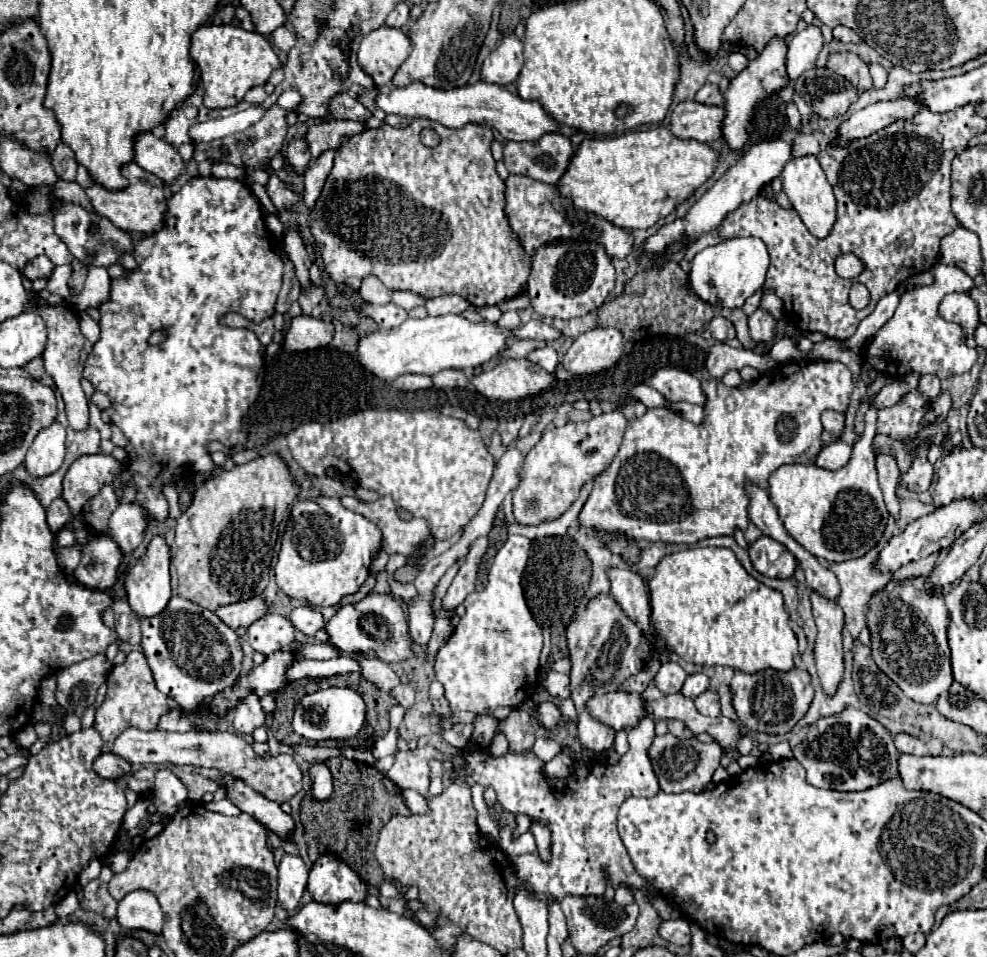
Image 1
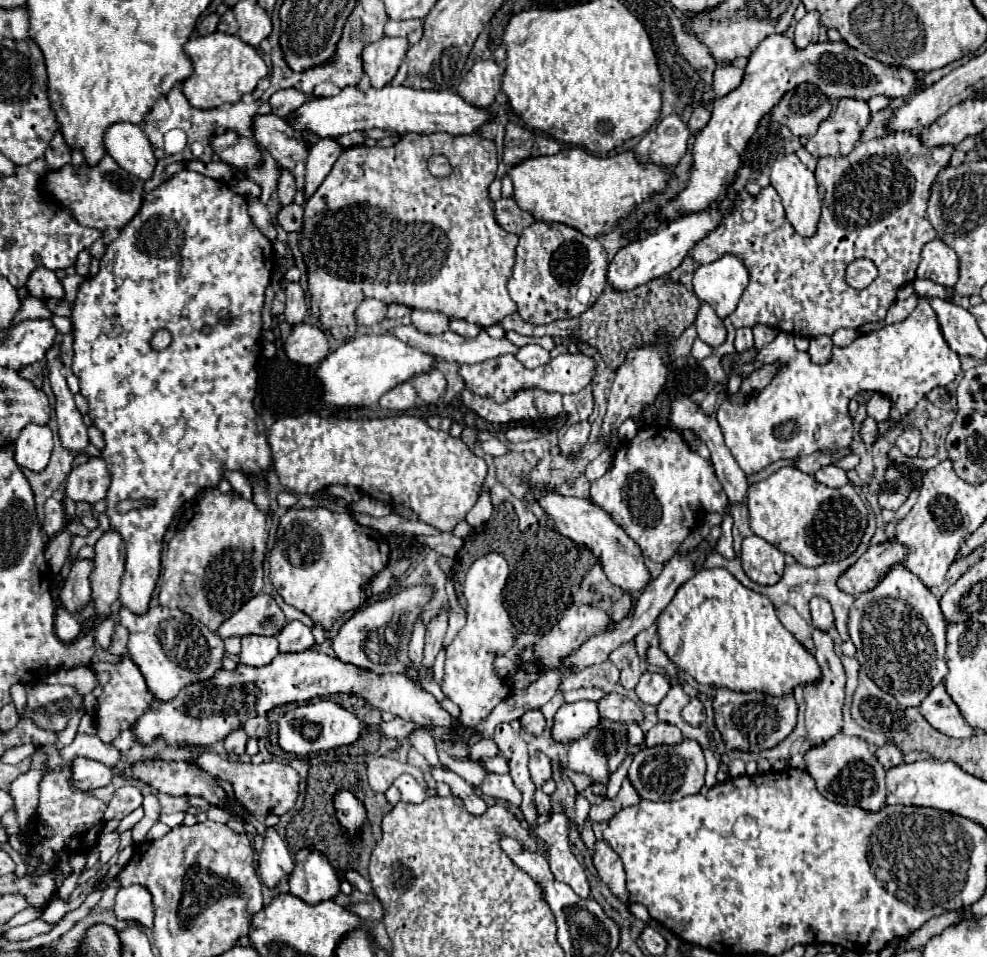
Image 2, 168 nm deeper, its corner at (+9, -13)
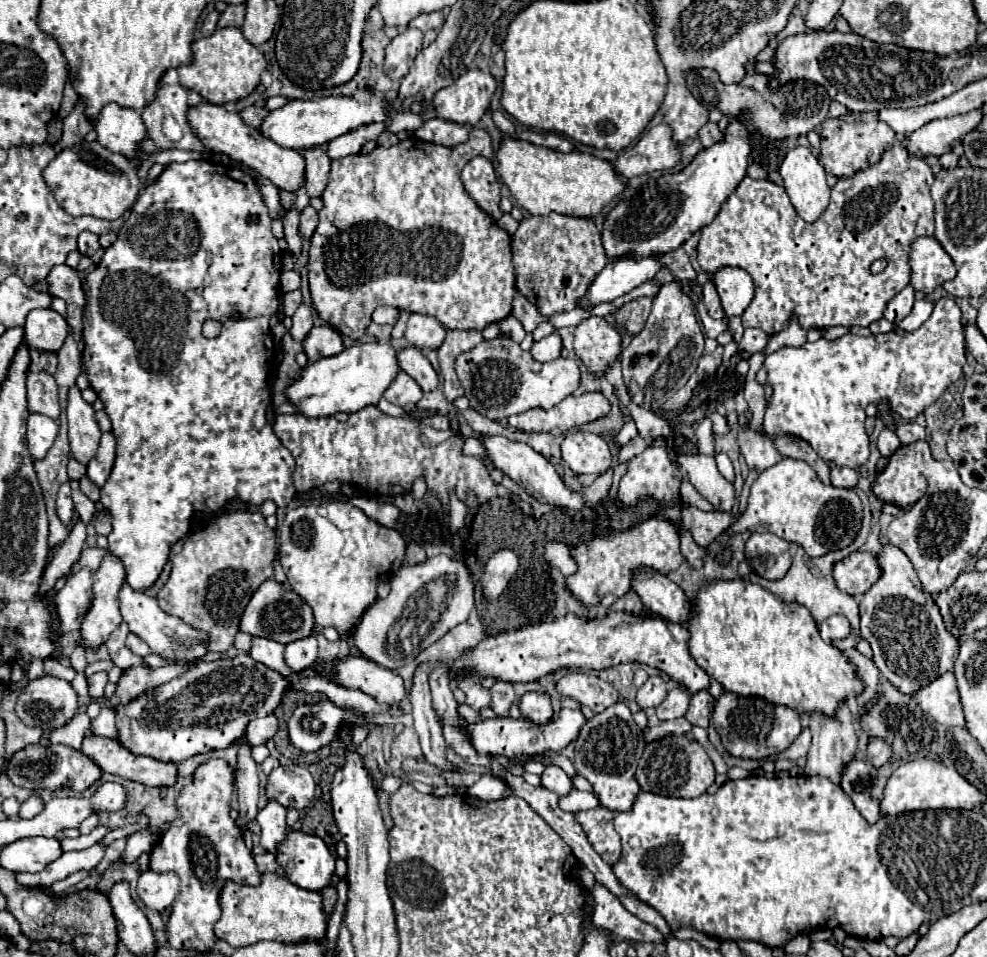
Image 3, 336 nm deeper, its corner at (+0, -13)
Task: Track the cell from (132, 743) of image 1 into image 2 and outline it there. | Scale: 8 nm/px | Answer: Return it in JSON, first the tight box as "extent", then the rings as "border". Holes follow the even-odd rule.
{"extent":[198,751,300,817],"border":[[[204,751],[198,757],[198,765],[200,765],[200,769],[204,769],[210,775],[230,779],[236,799],[256,817],[266,817],[270,813],[272,815],[284,815],[294,807],[294,803],[298,799],[300,775],[296,769],[292,769],[286,763],[270,761],[270,763],[260,763],[260,765],[252,765],[252,763],[246,765],[242,761],[232,761],[230,757],[220,757],[220,755]]]}

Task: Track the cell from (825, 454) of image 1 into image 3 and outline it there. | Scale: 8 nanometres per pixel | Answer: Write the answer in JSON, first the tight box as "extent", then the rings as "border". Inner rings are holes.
{"extent":[831,467,857,487],"border":[[[833,467],[831,469],[831,485],[833,487],[855,487],[857,485],[857,471],[849,467]]]}

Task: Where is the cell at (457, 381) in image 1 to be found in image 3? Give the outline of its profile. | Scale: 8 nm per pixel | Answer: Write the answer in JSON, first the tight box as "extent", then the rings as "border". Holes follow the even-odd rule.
{"extent":[399,347,439,393],"border":[[[415,347],[411,349],[403,349],[399,351],[399,365],[401,369],[411,375],[419,387],[429,393],[429,391],[435,391],[439,387],[439,375],[437,371],[433,369],[433,365],[429,363],[429,359]]]}

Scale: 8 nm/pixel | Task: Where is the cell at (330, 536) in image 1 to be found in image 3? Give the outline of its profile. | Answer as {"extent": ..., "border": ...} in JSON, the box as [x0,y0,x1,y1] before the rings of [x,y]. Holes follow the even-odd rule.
{"extent":[279,501,403,635],"border":[[[331,501],[321,507],[297,507],[285,515],[279,529],[279,559],[291,589],[313,609],[317,627],[335,627],[341,635],[349,633],[357,625],[365,609],[377,599],[377,585],[395,577],[403,565],[403,557],[403,537],[395,529],[375,523],[347,501]]]}

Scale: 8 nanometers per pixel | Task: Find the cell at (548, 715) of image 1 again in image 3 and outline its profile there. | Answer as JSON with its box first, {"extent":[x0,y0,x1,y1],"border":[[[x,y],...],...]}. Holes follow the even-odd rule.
{"extent":[519,693,553,725],"border":[[[527,693],[521,697],[519,701],[519,709],[523,719],[529,719],[537,725],[549,723],[553,717],[553,707],[551,707],[551,699],[545,693]]]}

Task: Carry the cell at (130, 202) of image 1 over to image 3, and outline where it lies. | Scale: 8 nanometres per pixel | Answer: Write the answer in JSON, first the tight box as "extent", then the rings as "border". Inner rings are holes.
{"extent":[43,141,141,221],"border":[[[81,141],[71,149],[57,153],[57,157],[43,171],[45,183],[55,191],[57,203],[75,217],[91,215],[107,221],[115,221],[129,211],[141,191],[141,179],[137,167],[131,165],[123,155],[111,153],[97,141]]]}

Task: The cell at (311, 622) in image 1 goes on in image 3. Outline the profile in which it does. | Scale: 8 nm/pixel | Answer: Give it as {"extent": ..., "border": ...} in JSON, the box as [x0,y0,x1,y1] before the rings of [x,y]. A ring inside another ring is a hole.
{"extent":[285,635,317,671],"border":[[[309,635],[285,645],[285,663],[291,671],[301,671],[317,661],[317,635]]]}

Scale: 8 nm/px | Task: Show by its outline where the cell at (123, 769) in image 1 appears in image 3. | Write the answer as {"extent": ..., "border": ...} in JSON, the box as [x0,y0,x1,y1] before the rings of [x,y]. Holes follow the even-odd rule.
{"extent":[7,745,103,791],"border":[[[29,745],[23,751],[15,753],[13,759],[9,761],[7,767],[7,775],[11,777],[11,781],[17,787],[25,787],[31,791],[39,791],[39,789],[59,789],[59,787],[71,787],[75,791],[85,791],[89,789],[95,781],[101,779],[103,771],[99,765],[93,765],[93,761],[89,761],[89,757],[85,757],[81,751],[67,747],[67,745]]]}

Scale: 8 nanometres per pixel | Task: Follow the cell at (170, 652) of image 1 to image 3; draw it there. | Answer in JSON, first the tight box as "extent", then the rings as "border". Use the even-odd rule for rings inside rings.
{"extent":[119,583,209,665],"border":[[[127,583],[119,591],[119,607],[123,621],[129,625],[131,633],[141,637],[149,645],[151,653],[171,661],[185,661],[189,665],[195,665],[203,655],[209,653],[209,635],[205,631],[193,629],[191,625],[185,625],[185,621],[181,621],[179,617],[165,613],[153,597],[147,597],[141,591],[133,591]]]}

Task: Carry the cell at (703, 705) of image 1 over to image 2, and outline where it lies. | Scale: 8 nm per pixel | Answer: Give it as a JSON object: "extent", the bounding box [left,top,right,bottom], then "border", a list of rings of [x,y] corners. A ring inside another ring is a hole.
{"extent":[682,699,706,727],"border":[[[690,699],[688,701],[688,705],[682,709],[682,719],[686,721],[686,723],[690,723],[690,725],[694,725],[694,727],[698,727],[704,719],[706,719],[706,715],[704,715],[704,705],[702,705],[702,701],[700,699]]]}

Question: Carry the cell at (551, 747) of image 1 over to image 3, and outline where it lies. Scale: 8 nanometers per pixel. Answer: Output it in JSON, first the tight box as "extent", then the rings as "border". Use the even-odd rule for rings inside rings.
{"extent":[541,765,573,797],"border":[[[547,765],[543,775],[541,775],[541,783],[545,789],[557,793],[559,797],[561,795],[567,795],[571,789],[573,789],[573,783],[571,779],[565,775],[565,771],[557,765]]]}

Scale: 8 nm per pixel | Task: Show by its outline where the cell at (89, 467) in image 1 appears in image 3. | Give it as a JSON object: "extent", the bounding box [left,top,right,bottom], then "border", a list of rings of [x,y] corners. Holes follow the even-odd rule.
{"extent":[87,433,115,487],"border":[[[103,433],[101,443],[99,443],[99,451],[87,465],[87,477],[97,487],[103,487],[111,475],[113,463],[115,463],[115,437],[111,433]]]}

